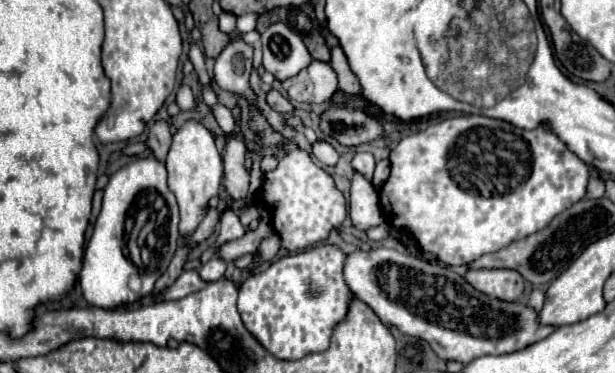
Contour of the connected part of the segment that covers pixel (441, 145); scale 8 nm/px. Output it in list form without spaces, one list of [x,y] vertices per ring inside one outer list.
[[[456,116],[450,120],[442,120],[438,124],[432,124],[426,130],[416,132],[412,136],[406,136],[392,148],[392,152],[390,152],[390,176],[380,190],[380,204],[382,204],[382,210],[384,210],[388,224],[392,224],[396,230],[406,228],[418,240],[418,244],[424,252],[436,254],[446,264],[462,266],[462,264],[466,264],[482,254],[496,252],[504,246],[508,246],[510,242],[526,238],[526,236],[542,230],[544,226],[548,226],[548,222],[556,214],[564,212],[568,206],[576,204],[578,200],[582,200],[586,196],[588,180],[590,180],[590,166],[584,160],[576,158],[576,154],[572,154],[572,150],[568,150],[568,146],[564,146],[564,142],[560,142],[560,138],[546,124],[540,124],[536,130],[522,130],[522,128],[516,128],[508,122],[504,122],[504,120],[496,120],[496,118]]]

